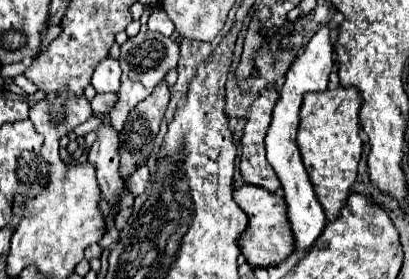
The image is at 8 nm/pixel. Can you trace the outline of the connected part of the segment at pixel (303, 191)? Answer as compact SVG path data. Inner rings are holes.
M321 27L311 41L307 43L303 55L299 55L293 65L289 67L287 75L285 75L285 83L279 91L279 101L273 109L273 119L265 137L265 147L267 147L267 161L273 167L281 187L283 187L283 199L287 205L287 217L289 217L289 225L293 231L293 239L295 239L295 251L305 251L313 245L313 241L321 235L327 219L323 213L321 203L317 201L317 195L313 191L313 185L307 177L307 171L303 167L301 161L301 153L297 147L297 127L299 127L299 109L301 109L301 101L303 95L309 91L325 91L327 83L329 83L329 73L333 67L333 43L329 39L329 27Z

